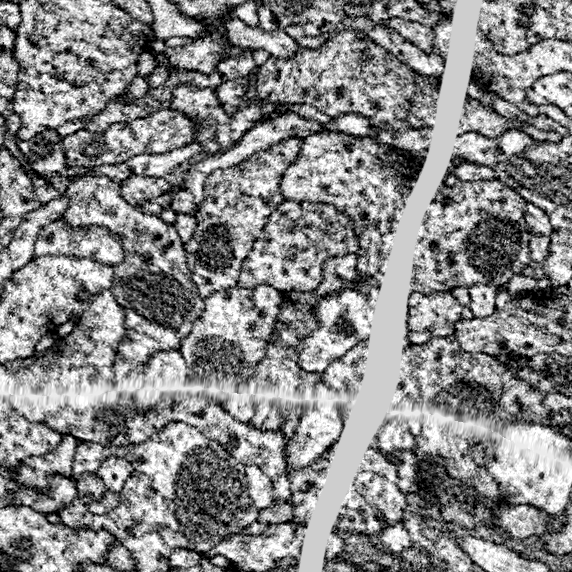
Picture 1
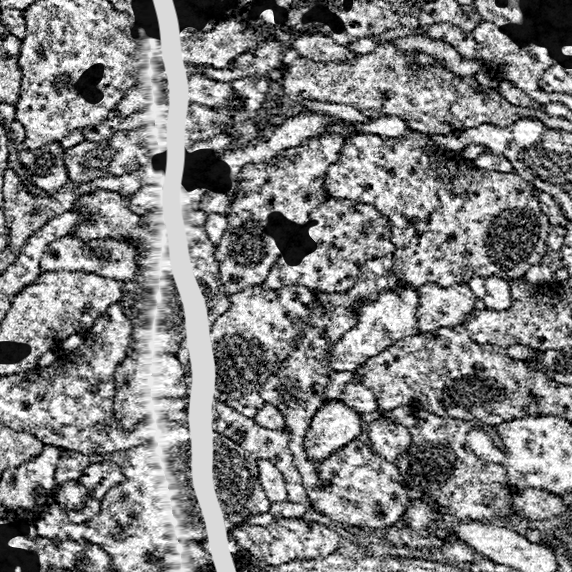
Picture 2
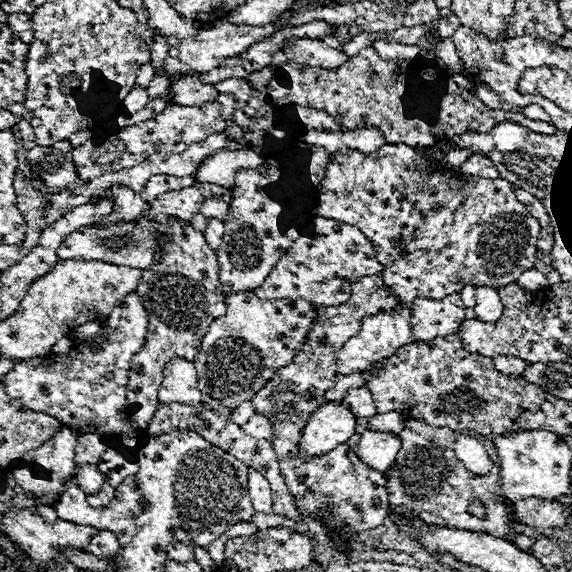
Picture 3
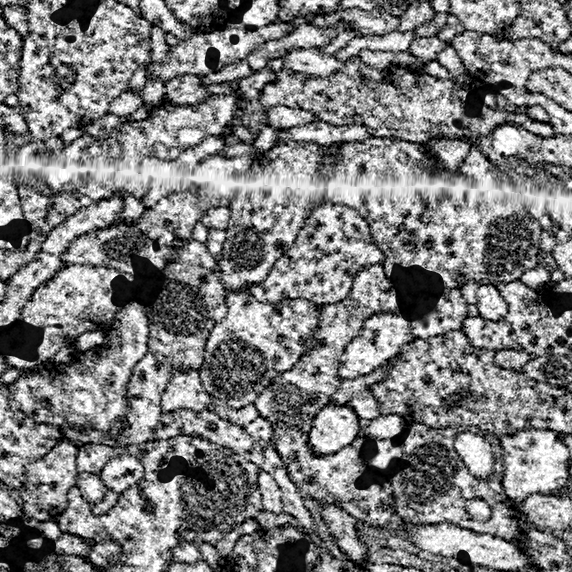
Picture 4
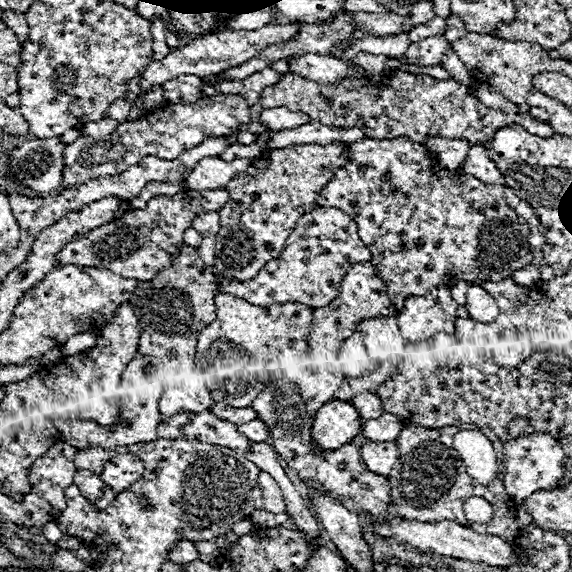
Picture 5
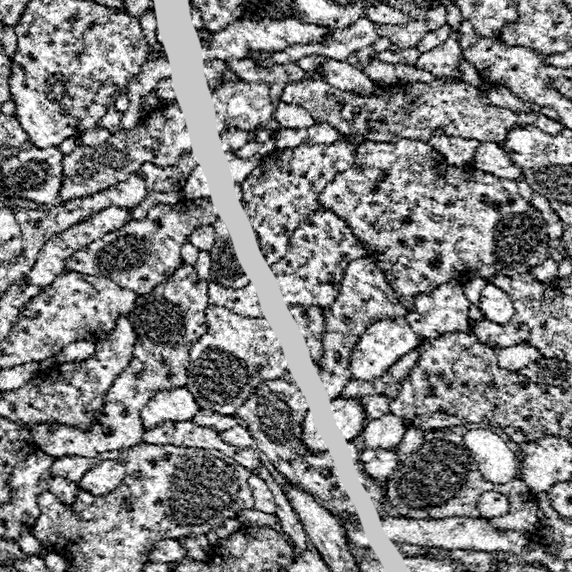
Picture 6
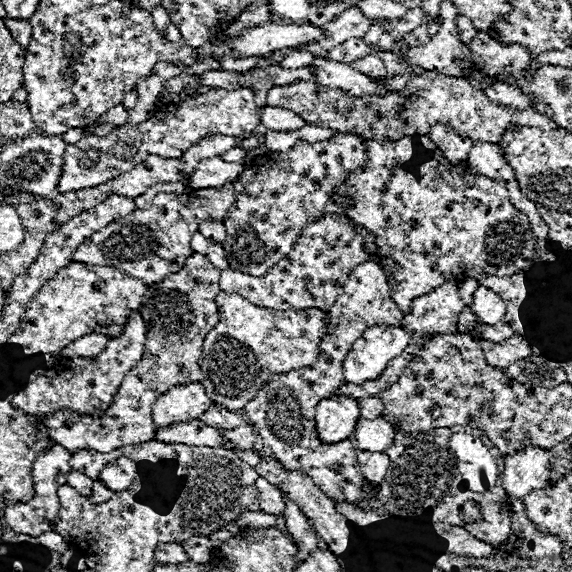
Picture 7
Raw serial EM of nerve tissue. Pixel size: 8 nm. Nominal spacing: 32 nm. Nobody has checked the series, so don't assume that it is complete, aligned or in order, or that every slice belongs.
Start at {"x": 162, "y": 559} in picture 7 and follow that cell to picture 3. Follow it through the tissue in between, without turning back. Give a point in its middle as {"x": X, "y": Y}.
{"x": 180, "y": 553}

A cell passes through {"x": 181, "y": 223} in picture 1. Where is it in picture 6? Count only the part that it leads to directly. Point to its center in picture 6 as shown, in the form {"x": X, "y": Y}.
{"x": 203, "y": 262}

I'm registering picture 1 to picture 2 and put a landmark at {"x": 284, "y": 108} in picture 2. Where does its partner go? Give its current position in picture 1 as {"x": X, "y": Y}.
{"x": 254, "y": 112}

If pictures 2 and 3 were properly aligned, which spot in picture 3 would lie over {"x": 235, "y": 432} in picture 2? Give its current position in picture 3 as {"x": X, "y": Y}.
{"x": 225, "y": 439}

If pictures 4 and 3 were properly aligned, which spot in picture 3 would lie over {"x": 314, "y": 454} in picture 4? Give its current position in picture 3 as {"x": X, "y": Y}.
{"x": 308, "y": 453}

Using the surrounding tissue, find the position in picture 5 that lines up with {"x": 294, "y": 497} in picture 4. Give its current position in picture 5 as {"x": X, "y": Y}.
{"x": 294, "y": 496}

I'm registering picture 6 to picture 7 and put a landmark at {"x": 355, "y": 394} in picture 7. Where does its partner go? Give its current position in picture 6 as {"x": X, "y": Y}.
{"x": 365, "y": 393}

